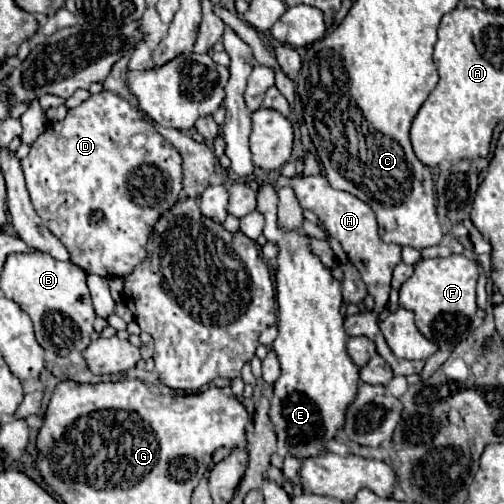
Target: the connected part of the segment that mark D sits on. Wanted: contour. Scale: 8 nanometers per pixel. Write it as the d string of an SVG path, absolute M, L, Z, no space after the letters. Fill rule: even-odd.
M102 90L80 106L68 110L62 122L48 124L30 146L30 154L22 160L22 170L32 206L44 226L60 238L76 266L86 274L98 274L104 278L128 276L146 258L146 244L154 224L178 202L184 178L180 152L168 144L148 120L144 120L136 106L108 90ZM134 134L146 136L142 148L130 146L128 140Z

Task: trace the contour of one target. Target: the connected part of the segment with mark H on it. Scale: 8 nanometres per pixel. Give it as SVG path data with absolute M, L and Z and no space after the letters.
M318 174L318 176L296 176L292 178L290 184L298 196L298 202L302 208L312 210L324 224L324 228L330 232L330 236L334 236L348 260L352 260L352 264L360 270L362 280L368 288L368 294L374 298L374 312L380 314L388 302L390 296L390 280L392 280L392 270L394 266L402 260L400 256L400 246L398 244L386 244L382 242L382 238L378 236L378 226L376 226L376 218L374 212L368 204L364 204L362 200L358 200L356 196L342 192L342 190L334 190L330 188L328 180Z

